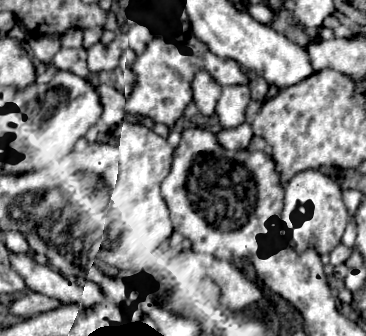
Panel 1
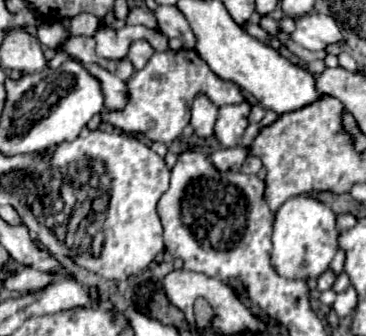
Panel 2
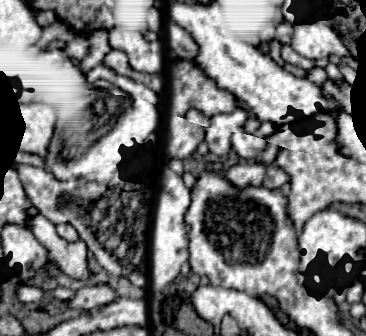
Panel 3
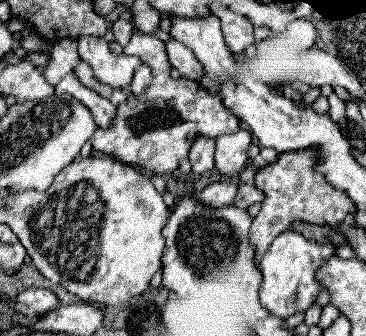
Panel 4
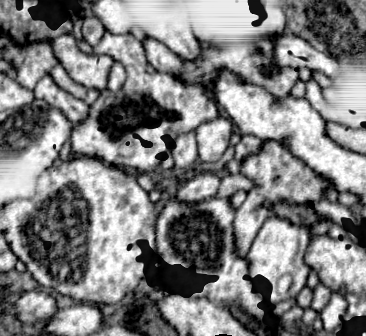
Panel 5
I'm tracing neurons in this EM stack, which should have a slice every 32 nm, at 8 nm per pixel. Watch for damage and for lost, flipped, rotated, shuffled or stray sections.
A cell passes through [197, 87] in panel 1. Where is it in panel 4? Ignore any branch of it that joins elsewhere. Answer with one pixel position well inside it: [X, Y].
[202, 157]

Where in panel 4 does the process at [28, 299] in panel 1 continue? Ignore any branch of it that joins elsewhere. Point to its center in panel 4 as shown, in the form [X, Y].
[34, 302]

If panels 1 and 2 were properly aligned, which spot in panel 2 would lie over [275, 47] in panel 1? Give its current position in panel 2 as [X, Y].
[276, 69]

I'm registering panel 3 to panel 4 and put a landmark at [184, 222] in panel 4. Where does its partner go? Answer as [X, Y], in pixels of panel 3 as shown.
[211, 208]

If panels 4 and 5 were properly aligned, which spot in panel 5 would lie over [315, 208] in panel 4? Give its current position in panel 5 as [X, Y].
[300, 190]

